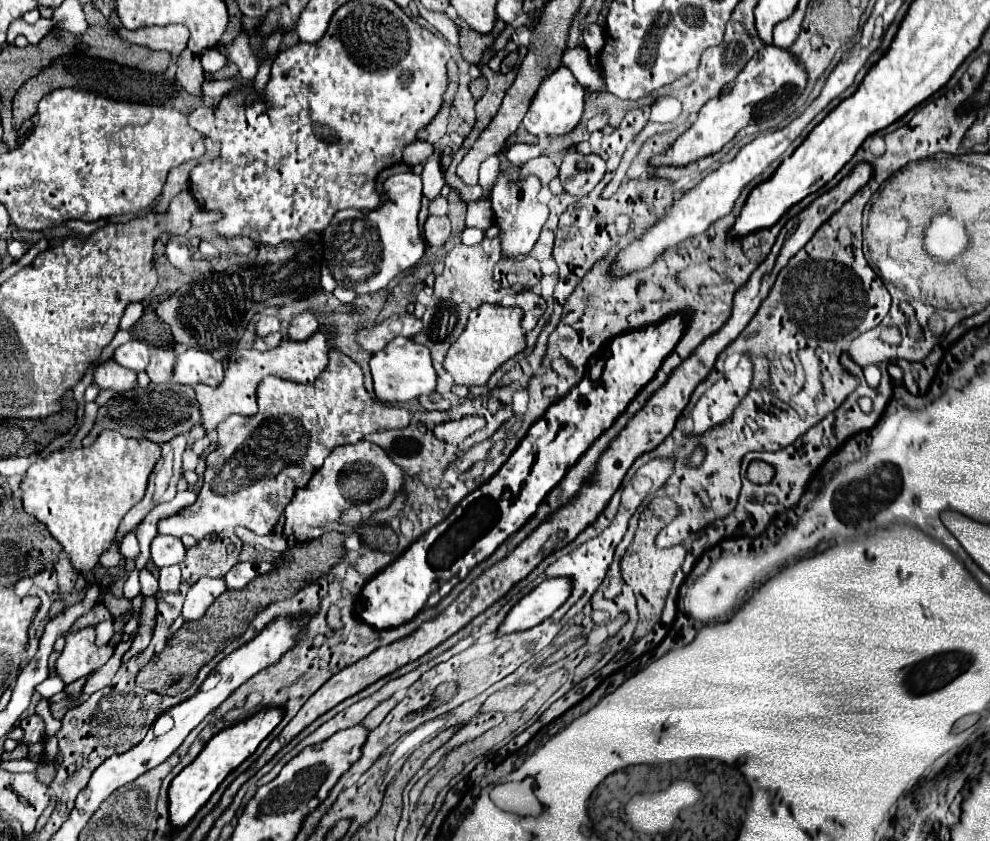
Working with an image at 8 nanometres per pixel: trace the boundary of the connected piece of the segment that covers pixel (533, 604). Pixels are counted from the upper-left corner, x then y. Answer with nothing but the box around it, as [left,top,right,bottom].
[498,577,572,635]

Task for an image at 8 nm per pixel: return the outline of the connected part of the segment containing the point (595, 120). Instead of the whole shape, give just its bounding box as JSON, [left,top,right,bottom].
[588,113,608,133]

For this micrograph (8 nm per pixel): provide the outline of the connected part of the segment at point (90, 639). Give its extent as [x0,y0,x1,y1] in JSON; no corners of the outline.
[56,627,112,683]

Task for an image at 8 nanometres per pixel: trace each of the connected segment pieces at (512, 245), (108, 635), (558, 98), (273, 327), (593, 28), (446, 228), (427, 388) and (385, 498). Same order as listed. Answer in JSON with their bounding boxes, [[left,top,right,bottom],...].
[[492,175,548,257],[94,619,114,647],[522,65,586,137],[255,318,280,337],[582,23,604,55],[424,215,450,247],[370,337,436,403],[284,439,402,543]]

